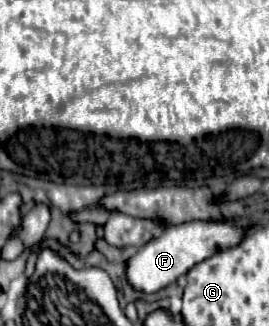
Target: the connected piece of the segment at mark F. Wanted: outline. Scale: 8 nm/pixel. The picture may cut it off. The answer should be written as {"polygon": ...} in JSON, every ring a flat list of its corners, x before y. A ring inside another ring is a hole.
{"polygon":[[223,219,223,223,215,221,191,221,181,223,175,227,165,229,165,233,159,239,149,241,145,247,141,247,139,253,135,253,129,259,127,267,127,279,129,283,145,293,155,293,171,283,175,283,181,275,191,271,195,263,201,263,203,259,209,259,215,255,215,251,223,251,227,247,235,247,239,239,243,239,243,227,239,219]]}

